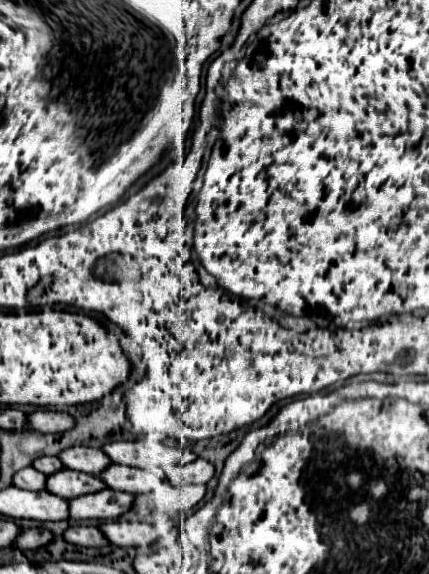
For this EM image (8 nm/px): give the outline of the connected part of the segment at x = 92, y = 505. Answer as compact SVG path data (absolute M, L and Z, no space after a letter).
M111 488L95 492L95 494L85 494L79 498L69 500L69 512L73 520L115 520L121 514L129 512L135 502L135 496L129 492L115 492Z

